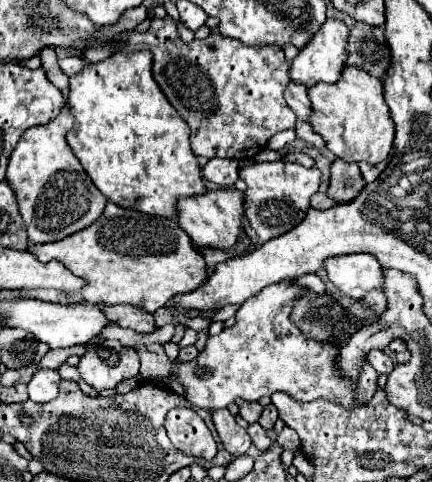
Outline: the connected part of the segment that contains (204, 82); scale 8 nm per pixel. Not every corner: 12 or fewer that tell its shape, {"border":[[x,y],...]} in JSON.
{"border":[[128,32],[196,156],[254,158],[294,128],[282,48]]}

